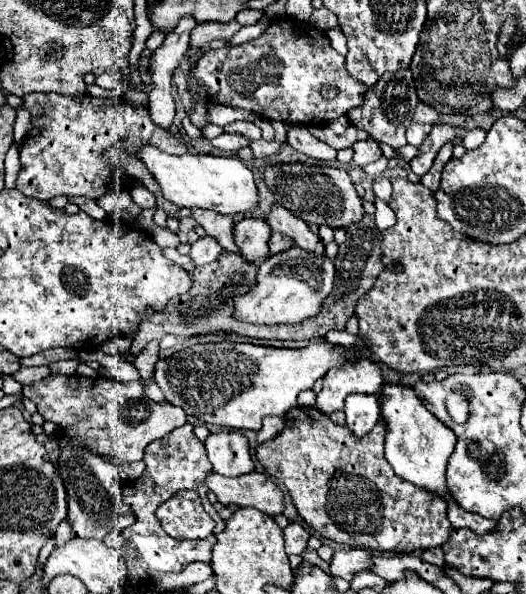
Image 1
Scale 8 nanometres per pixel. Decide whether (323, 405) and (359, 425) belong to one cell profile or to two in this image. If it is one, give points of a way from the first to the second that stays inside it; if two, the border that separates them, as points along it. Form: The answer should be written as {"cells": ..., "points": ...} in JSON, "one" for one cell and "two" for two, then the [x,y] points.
{"cells":"two","points":[[343,411],[345,407],[345,400],[350,395],[378,395]]}

